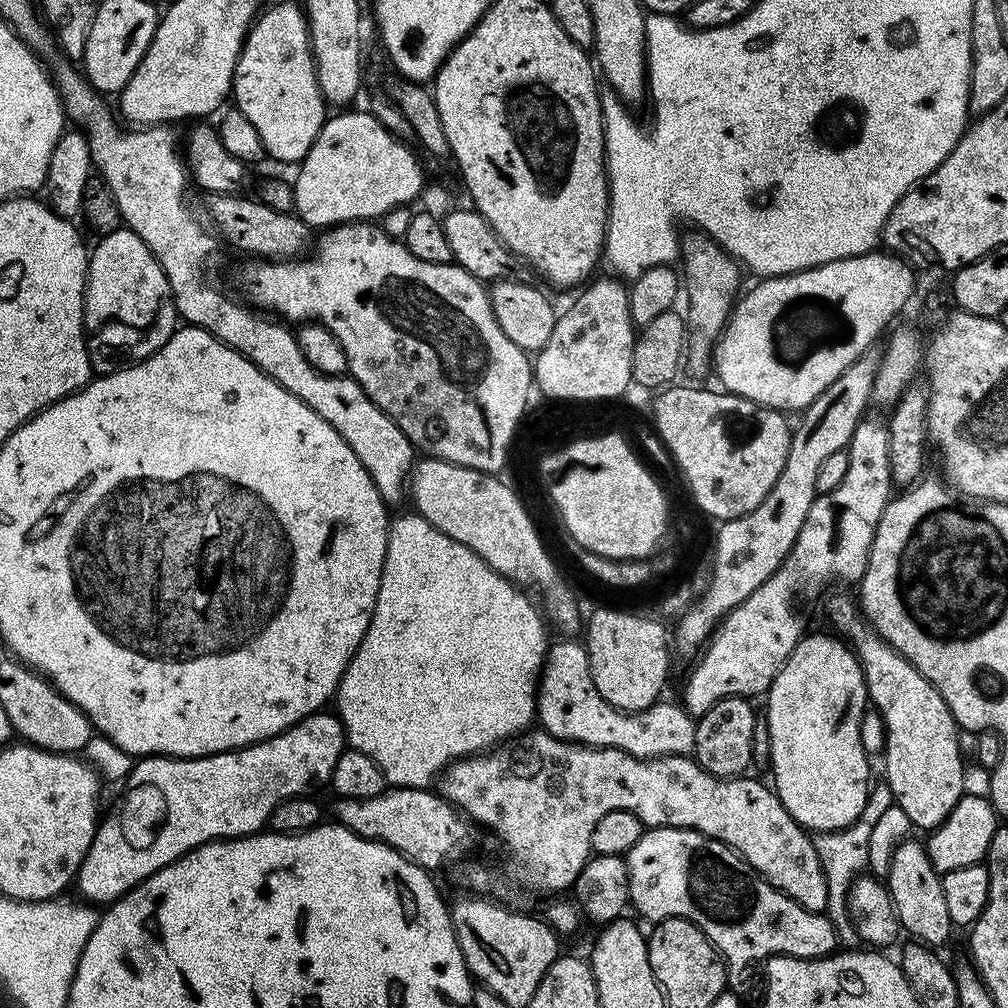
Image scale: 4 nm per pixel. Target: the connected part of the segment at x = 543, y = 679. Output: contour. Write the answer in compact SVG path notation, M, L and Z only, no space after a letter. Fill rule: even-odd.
M564 638L564 641L549 647L544 657L544 667L541 669L540 685L536 695L536 715L543 731L559 740L569 740L572 743L587 744L589 747L616 748L640 759L652 759L660 756L691 755L696 748L696 720L689 716L679 704L672 704L666 700L659 700L651 704L646 710L623 712L609 705L594 684L590 674L587 647L574 638Z

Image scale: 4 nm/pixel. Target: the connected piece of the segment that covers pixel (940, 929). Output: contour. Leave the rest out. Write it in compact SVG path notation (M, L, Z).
M907 838L894 850L892 862L886 875L886 887L896 917L900 919L901 929L908 932L913 941L919 942L933 950L940 947L952 936L954 925L950 918L950 910L946 906L946 898L942 898L941 873L936 871L930 862L927 847L915 838Z

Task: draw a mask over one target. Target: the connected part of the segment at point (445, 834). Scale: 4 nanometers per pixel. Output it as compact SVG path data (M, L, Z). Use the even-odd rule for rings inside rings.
M385 787L382 794L374 794L374 798L339 797L335 801L332 812L335 823L348 828L367 840L377 840L394 850L398 850L408 860L412 860L419 868L435 870L459 856L467 854L472 846L473 825L461 813L457 812L443 796L428 788L394 788Z

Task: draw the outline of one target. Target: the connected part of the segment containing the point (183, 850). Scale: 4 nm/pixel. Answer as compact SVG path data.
M321 710L269 740L217 756L137 759L126 781L128 789L112 813L99 821L90 850L76 874L75 887L80 887L85 901L107 906L198 846L211 840L256 835L271 821L272 812L283 800L311 793L311 788L323 784L325 787L331 781L334 762L344 751L340 717Z

